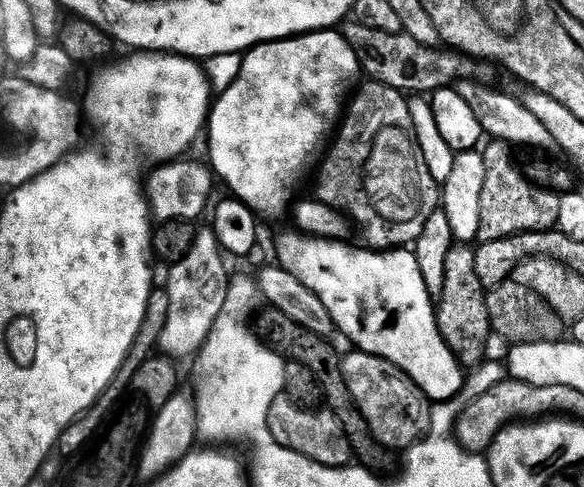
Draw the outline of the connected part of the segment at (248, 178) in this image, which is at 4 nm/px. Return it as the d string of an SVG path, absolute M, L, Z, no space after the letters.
M334 29L288 37L285 41L266 41L249 50L244 60L246 62L243 63L238 78L230 85L231 91L234 92L230 101L215 100L212 105L212 125L218 128L210 141L211 147L214 148L214 161L223 165L227 175L234 180L235 198L249 199L253 208L258 211L263 209L266 213L282 213L287 208L287 212L292 205L290 196L305 179L318 148L322 144L325 146L331 136L330 113L322 109L318 101L328 100L330 92L334 89L334 81L341 79L345 69L357 70L360 62L345 36Z

